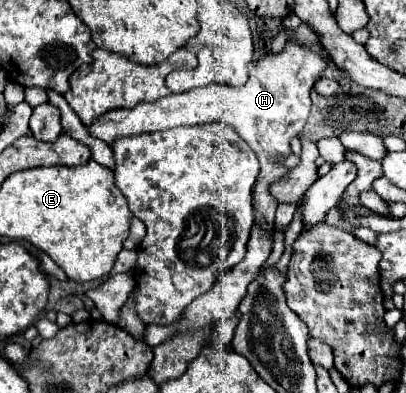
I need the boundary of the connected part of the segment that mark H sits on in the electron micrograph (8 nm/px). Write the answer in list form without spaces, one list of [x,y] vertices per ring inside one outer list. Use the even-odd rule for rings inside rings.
[[[302,23],[294,31],[294,39],[298,43],[286,43],[282,53],[266,55],[256,61],[254,69],[250,71],[250,79],[242,87],[208,85],[192,89],[188,93],[162,97],[156,103],[140,103],[132,109],[110,111],[94,119],[94,123],[88,127],[88,133],[110,145],[118,137],[166,131],[174,127],[206,125],[210,121],[226,121],[236,129],[236,133],[252,147],[252,151],[260,159],[254,203],[260,217],[258,225],[266,231],[272,231],[276,201],[270,195],[270,185],[288,175],[288,169],[278,165],[276,157],[290,155],[290,139],[302,131],[310,113],[310,89],[320,77],[320,73],[328,67],[328,59],[320,55],[322,45],[318,41],[318,35],[306,23]]]

